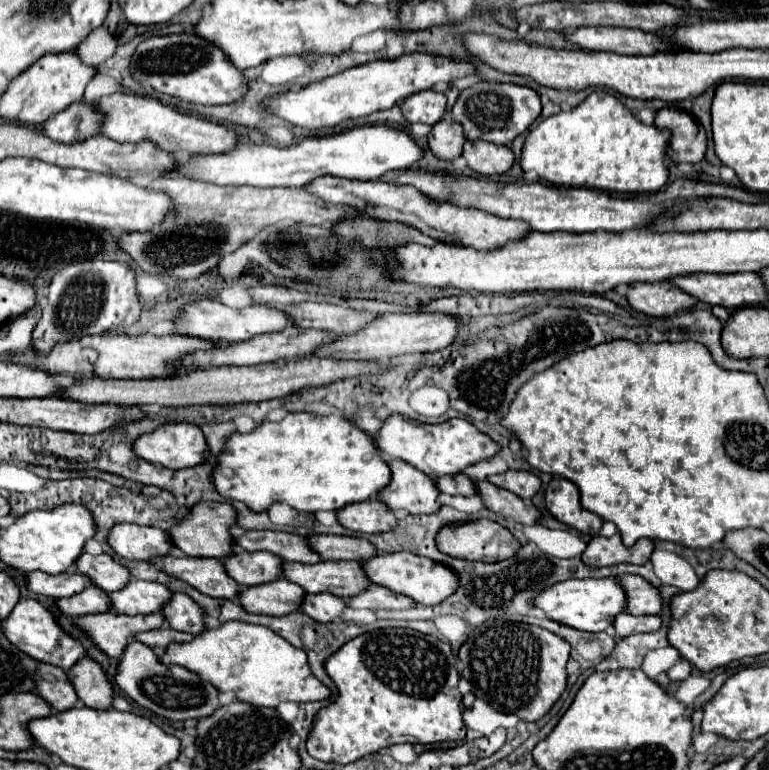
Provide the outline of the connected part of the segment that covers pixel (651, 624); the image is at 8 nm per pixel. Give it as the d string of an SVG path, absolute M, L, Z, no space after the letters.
M626 611L620 613L620 617L614 619L612 623L614 627L614 635L616 637L628 637L630 633L650 633L650 631L656 631L660 629L660 617L634 617Z

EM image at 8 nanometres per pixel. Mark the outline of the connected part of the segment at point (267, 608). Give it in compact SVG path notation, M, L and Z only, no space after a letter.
M282 577L272 583L242 589L238 593L238 601L248 613L272 615L272 617L298 611L302 597L304 597L304 589Z

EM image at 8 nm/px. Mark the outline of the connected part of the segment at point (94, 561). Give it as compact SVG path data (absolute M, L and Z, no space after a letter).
M82 553L80 559L76 559L76 569L106 593L122 589L130 579L128 569L112 561L110 555Z

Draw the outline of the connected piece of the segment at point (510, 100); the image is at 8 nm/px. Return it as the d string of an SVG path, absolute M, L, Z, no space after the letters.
M480 81L478 85L472 85L458 95L458 101L452 109L452 117L464 127L466 139L484 139L498 145L510 145L514 137L524 133L534 123L540 111L540 95L534 89L512 83Z

